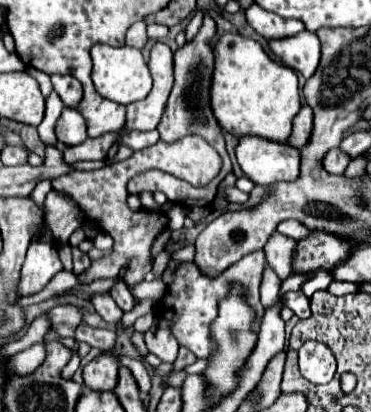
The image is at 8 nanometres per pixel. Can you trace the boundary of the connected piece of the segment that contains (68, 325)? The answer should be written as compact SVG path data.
M66 304L66 306L56 306L48 312L50 320L52 320L52 328L60 334L60 336L74 336L76 328L80 324L84 324L84 312L78 306Z

